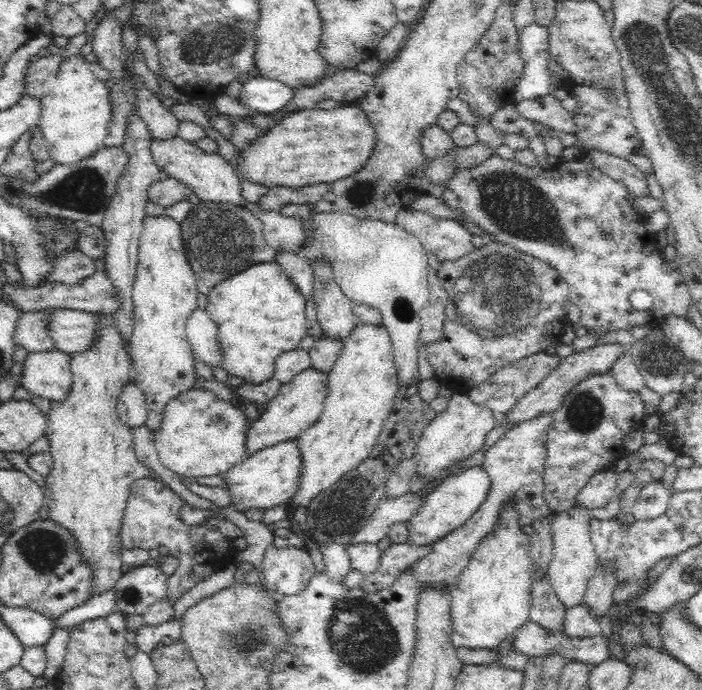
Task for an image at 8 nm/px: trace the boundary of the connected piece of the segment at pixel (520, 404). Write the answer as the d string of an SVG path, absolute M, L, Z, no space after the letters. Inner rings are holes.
M618 343L598 344L583 351L574 351L564 360L561 360L559 365L548 376L545 376L536 388L533 388L520 398L506 415L497 417L498 424L505 424L505 426L513 429L532 417L540 416L540 413L552 413L558 410L562 406L564 396L576 384L580 384L586 376L592 376L592 374L608 374L608 372L611 372L614 362L625 352L627 352L627 348Z

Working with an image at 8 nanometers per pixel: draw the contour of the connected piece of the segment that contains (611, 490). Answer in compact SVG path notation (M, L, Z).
M604 470L594 473L584 488L576 495L575 505L593 511L606 506L618 494L616 472Z

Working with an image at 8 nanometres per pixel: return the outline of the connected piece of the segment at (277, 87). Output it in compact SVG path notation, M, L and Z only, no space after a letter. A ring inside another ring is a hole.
M252 77L242 83L237 101L259 114L279 111L292 100L296 88L288 88L277 80Z

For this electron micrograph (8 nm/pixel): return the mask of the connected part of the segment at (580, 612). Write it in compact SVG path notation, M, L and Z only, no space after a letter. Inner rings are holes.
M583 602L567 608L563 620L563 632L568 639L586 639L601 635L600 621L603 616L594 616Z

